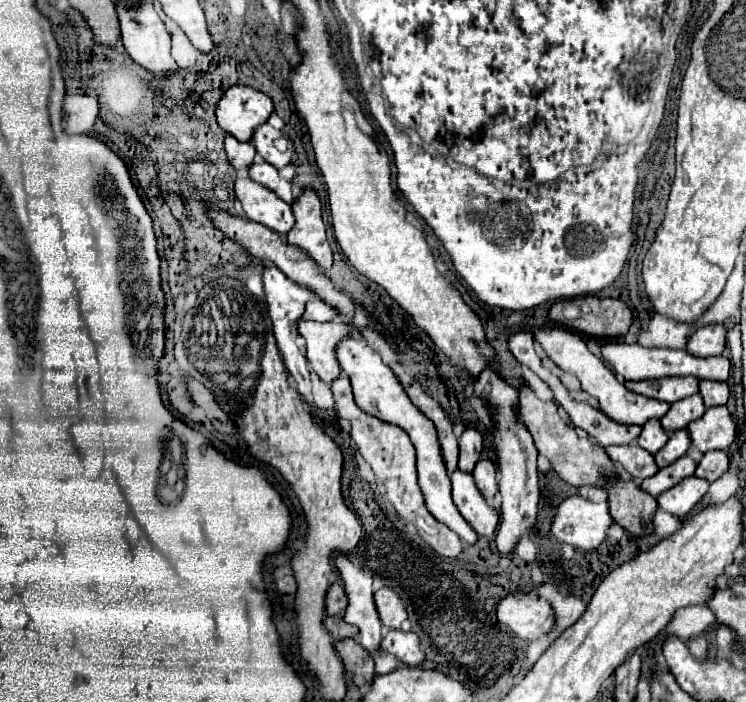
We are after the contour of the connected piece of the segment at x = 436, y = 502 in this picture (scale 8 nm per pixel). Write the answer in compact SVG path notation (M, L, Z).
M350 335L350 337L342 339L336 345L336 359L338 359L342 371L346 371L346 375L352 381L354 399L360 405L360 409L364 409L366 413L370 413L370 415L374 415L374 417L378 417L378 419L382 419L386 423L394 423L394 425L402 427L408 433L410 441L416 447L416 455L418 455L418 483L420 483L420 489L424 493L424 501L426 501L428 511L440 523L444 523L452 531L456 531L464 543L468 543L468 545L476 543L478 535L474 533L474 529L470 529L470 525L466 525L466 519L458 513L458 509L456 509L456 505L452 501L450 477L446 475L446 467L444 467L444 461L442 461L442 453L440 453L440 445L438 445L434 423L426 421L426 417L422 417L422 413L418 413L418 409L412 405L412 401L404 393L404 387L400 385L396 375L392 373L392 369L382 363L380 355L362 337Z

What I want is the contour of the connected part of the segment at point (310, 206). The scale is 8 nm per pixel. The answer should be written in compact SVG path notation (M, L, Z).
M306 189L294 203L292 211L296 225L286 235L290 245L302 247L322 269L332 267L332 249L326 239L326 227L322 221L322 205L312 189Z

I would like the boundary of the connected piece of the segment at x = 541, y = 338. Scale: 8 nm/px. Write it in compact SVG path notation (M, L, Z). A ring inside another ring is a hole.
M536 329L534 331L536 341L544 347L544 351L548 353L548 357L558 363L560 369L564 369L566 373L572 373L580 379L582 389L596 397L600 401L600 409L612 417L618 423L626 423L626 425L644 425L650 419L662 419L666 415L666 411L670 409L670 405L666 405L664 401L650 401L646 397L640 397L638 393L630 391L624 387L624 383L618 381L618 377L588 349L588 345L584 343L584 339L578 333L566 331L566 329Z

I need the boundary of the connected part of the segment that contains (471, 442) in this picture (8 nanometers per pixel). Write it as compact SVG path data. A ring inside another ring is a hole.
M466 427L464 435L460 437L458 443L460 443L458 469L464 473L472 473L476 461L480 459L480 453L482 453L482 435L476 429Z

